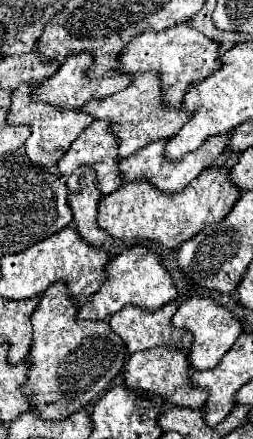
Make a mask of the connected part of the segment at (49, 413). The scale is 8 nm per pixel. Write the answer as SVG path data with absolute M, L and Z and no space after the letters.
M53 283L49 289L45 289L39 295L39 305L31 315L33 323L33 343L31 351L25 359L29 365L27 379L23 383L23 391L29 397L29 405L35 415L41 415L45 421L61 421L69 415L91 409L91 405L107 391L107 387L113 383L113 379L119 375L127 353L125 343L119 335L115 335L107 321L79 321L75 319L77 307L67 299L67 287L63 283Z

